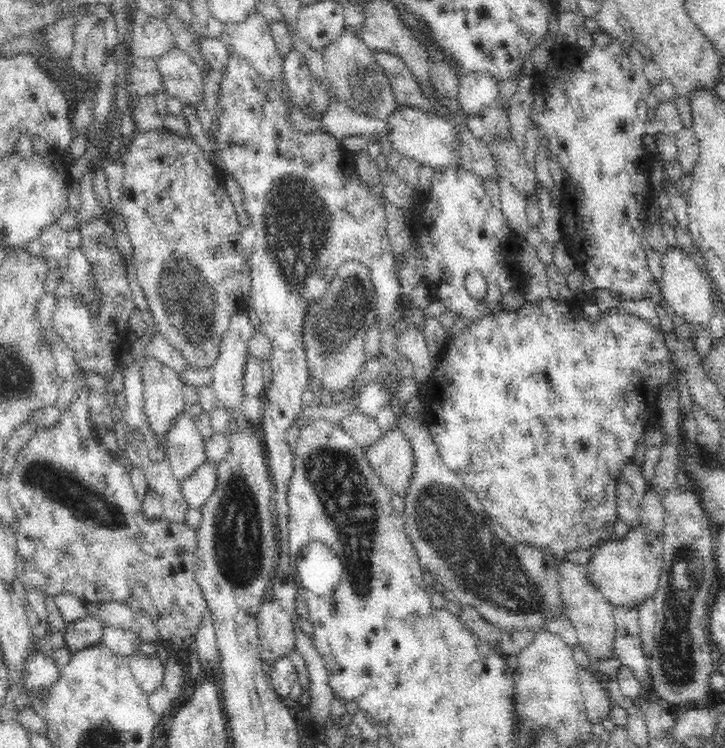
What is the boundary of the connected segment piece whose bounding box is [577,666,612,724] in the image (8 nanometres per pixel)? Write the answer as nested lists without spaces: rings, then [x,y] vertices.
[[[578,667],[578,682],[582,689],[582,696],[588,721],[592,724],[601,724],[603,720],[609,717],[611,709],[611,699],[604,685],[596,679],[594,673]]]

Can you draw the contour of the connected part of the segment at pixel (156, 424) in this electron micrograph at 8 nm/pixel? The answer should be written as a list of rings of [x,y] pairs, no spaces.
[[[145,358],[142,361],[142,383],[144,384],[144,399],[145,399],[145,414],[147,416],[150,427],[146,430],[149,436],[155,436],[158,438],[157,444],[160,444],[159,448],[164,448],[161,452],[164,453],[164,459],[167,460],[167,448],[170,427],[174,422],[174,419],[185,412],[184,410],[184,392],[182,389],[185,385],[180,381],[180,375],[168,366],[157,359]]]

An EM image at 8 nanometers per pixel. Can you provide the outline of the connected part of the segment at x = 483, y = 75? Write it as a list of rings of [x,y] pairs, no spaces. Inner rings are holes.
[[[489,72],[461,73],[457,94],[461,112],[478,114],[499,97],[499,81]]]

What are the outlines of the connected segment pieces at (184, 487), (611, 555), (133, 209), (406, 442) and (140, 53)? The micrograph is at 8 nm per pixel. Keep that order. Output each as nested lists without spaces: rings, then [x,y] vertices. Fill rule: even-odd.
[[[206,461],[198,470],[181,482],[181,491],[192,508],[202,508],[218,484],[218,462]]]
[[[640,526],[631,529],[624,540],[607,540],[590,551],[592,555],[586,566],[588,577],[611,605],[636,609],[646,600],[654,600],[664,568],[660,536]]]
[[[136,130],[131,144],[126,147],[118,160],[121,161],[124,167],[124,178],[118,205],[127,228],[127,234],[132,242],[131,260],[134,265],[134,273],[138,283],[144,290],[145,298],[150,304],[150,310],[152,310],[149,318],[152,318],[158,326],[159,335],[164,336],[167,342],[181,353],[181,356],[187,361],[187,367],[210,369],[216,362],[216,358],[218,358],[219,346],[224,333],[229,330],[231,319],[240,310],[240,302],[238,300],[241,294],[241,290],[239,290],[239,274],[242,272],[242,266],[244,266],[244,257],[234,258],[234,250],[238,248],[236,242],[239,243],[241,241],[242,226],[226,191],[224,177],[214,169],[214,164],[204,155],[204,149],[192,138],[182,137],[167,130]]]
[[[399,427],[385,431],[379,441],[367,448],[370,466],[392,493],[405,497],[415,469],[412,441]]]
[[[133,8],[129,26],[129,46],[133,57],[156,61],[170,50],[176,50],[176,38],[163,19]]]

